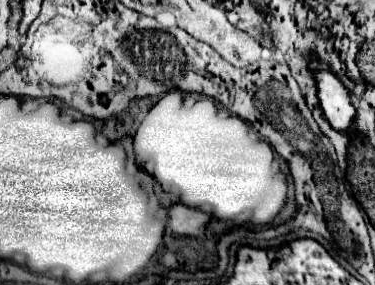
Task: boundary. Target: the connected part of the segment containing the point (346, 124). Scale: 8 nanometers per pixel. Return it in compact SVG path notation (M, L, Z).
M311 61L309 67L311 67L311 71L315 73L315 79L317 79L319 105L323 109L323 115L327 117L327 121L335 129L347 131L355 121L355 107L349 103L347 89L331 73L331 69L327 65Z

